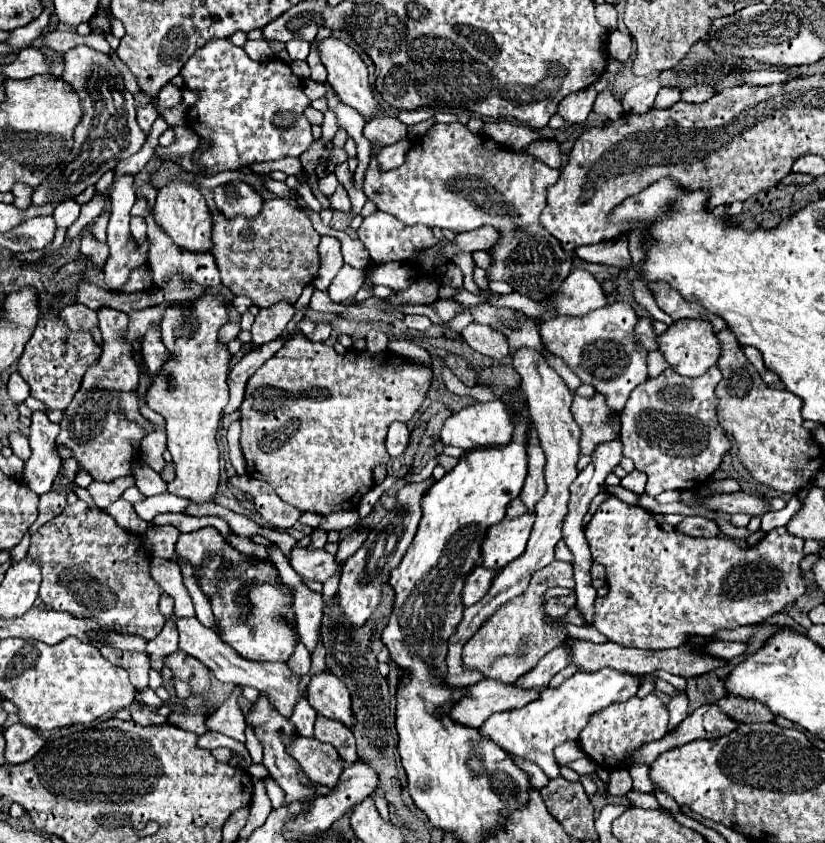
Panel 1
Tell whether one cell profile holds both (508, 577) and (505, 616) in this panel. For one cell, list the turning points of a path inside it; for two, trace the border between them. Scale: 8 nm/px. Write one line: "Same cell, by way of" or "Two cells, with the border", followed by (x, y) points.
Two cells, with the border (481, 629), (485, 620), (488, 620), (489, 616), (494, 614), (494, 611), (497, 611), (503, 604), (520, 596), (527, 590), (535, 572)

